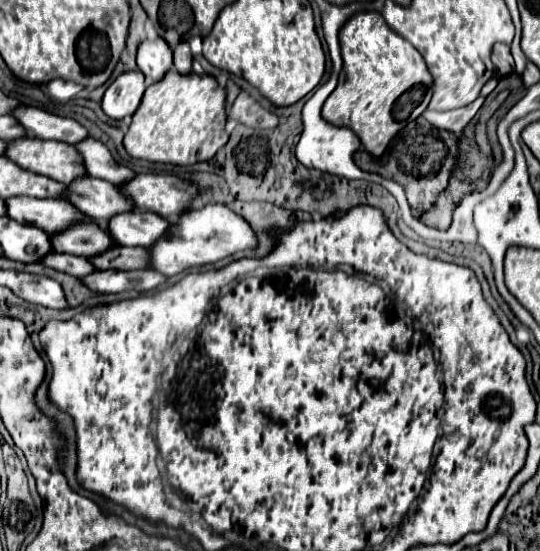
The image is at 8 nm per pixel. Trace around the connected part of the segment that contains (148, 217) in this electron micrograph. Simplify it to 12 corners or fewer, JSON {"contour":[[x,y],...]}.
{"contour":[[147,211],[109,219],[117,245],[149,247],[169,223]]}

